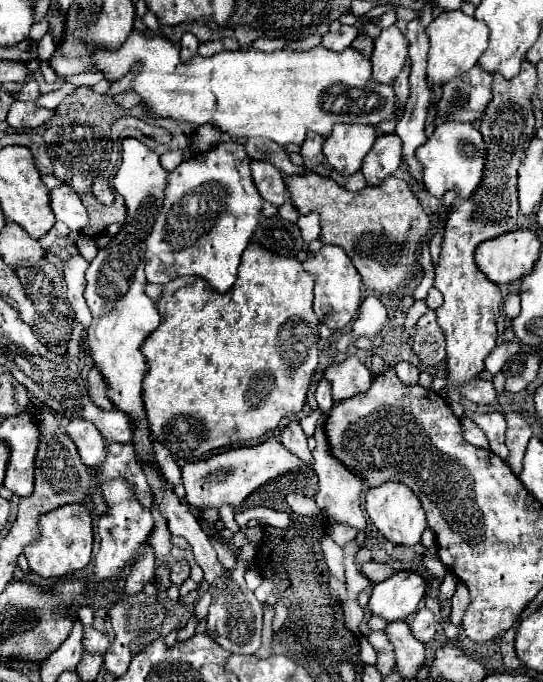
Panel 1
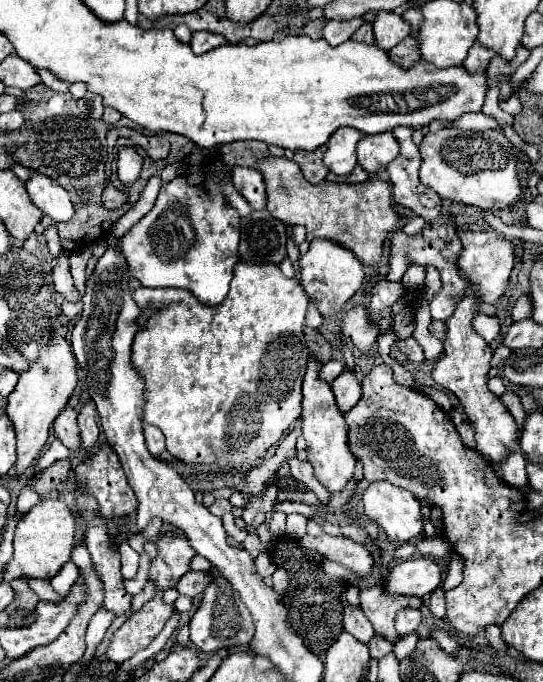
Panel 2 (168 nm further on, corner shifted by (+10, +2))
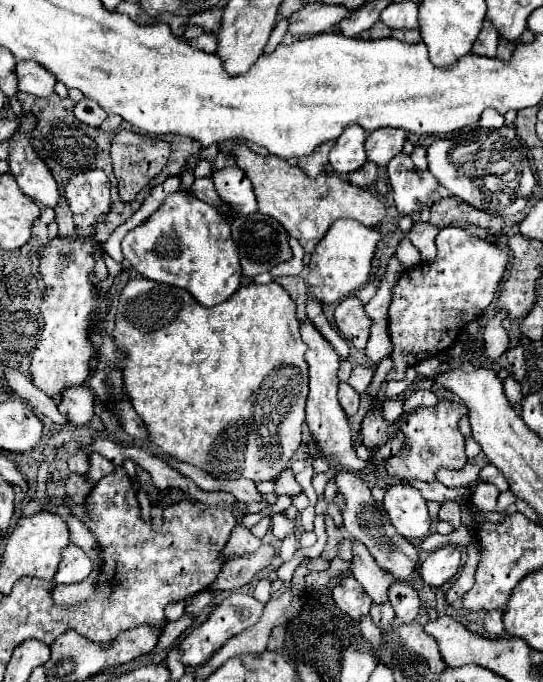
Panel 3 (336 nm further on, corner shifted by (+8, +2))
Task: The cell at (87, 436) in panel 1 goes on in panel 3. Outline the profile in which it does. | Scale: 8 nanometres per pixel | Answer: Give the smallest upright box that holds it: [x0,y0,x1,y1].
[58,386,94,426]

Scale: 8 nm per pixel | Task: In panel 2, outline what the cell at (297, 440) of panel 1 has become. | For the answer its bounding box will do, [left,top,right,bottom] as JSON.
[288,456,330,502]

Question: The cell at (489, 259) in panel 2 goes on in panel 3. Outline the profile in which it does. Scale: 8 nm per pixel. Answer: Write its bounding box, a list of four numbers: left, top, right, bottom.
[386,226,508,382]

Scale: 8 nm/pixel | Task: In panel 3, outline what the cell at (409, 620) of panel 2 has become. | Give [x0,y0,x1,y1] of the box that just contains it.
[388,580,420,624]

